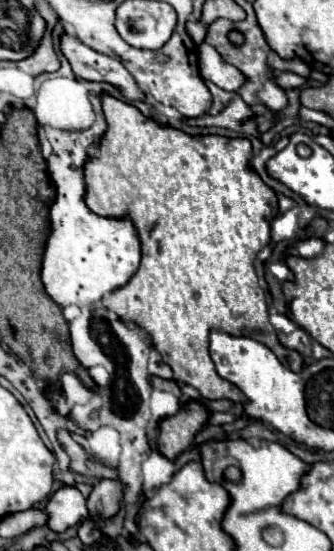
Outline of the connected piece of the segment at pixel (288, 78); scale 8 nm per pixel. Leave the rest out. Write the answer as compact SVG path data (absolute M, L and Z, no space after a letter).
M281 72L281 74L277 74L275 82L277 82L279 86L285 86L285 90L291 90L291 88L303 86L303 84L305 84L305 78L301 78L301 76L293 74L293 72Z

